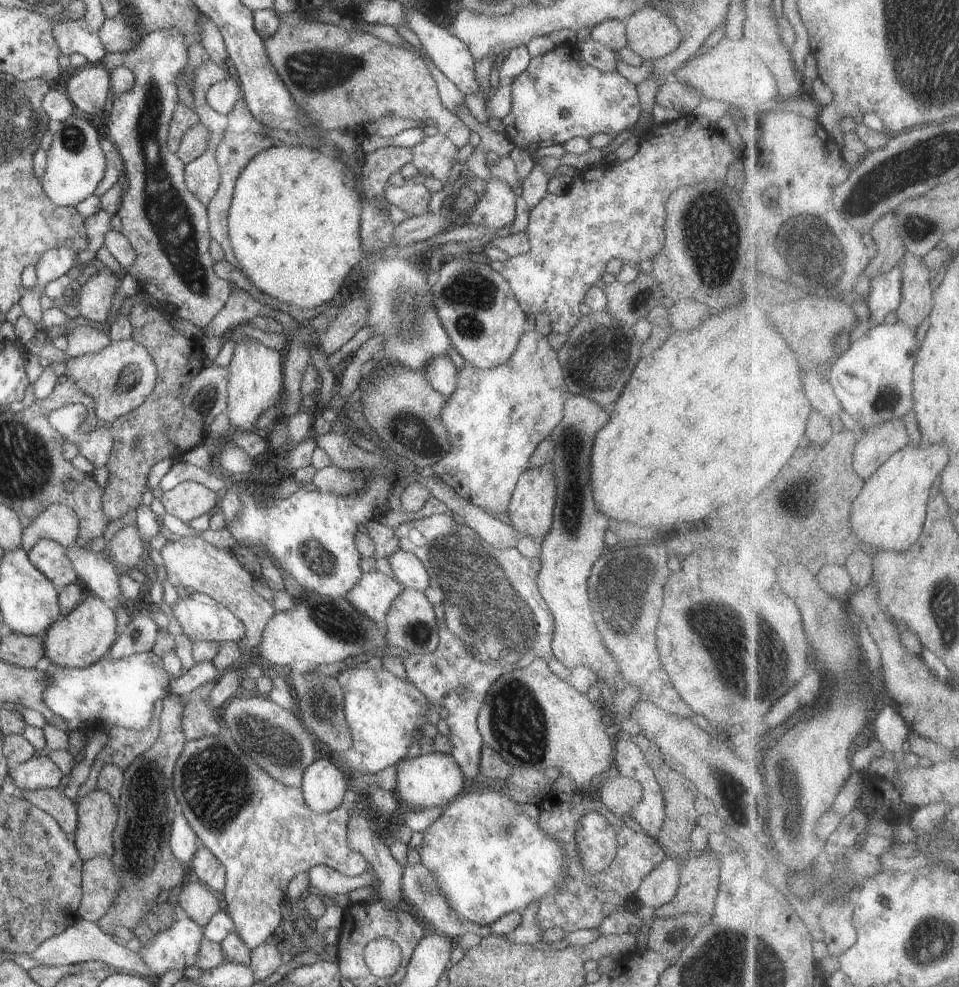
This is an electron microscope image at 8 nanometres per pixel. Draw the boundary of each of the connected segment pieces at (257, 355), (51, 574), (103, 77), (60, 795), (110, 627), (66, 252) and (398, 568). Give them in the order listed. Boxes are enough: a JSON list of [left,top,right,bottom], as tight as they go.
[[226,336,285,431],[28,539,77,590],[66,62,110,116],[18,787,77,836],[43,596,117,669],[20,247,77,296],[386,548,429,592]]

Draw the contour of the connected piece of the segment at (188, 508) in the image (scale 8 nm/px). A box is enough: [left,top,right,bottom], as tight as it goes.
[161,481,220,524]

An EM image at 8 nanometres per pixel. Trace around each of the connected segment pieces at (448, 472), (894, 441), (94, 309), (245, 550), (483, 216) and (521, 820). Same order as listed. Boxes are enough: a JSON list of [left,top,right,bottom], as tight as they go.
[[432,329,571,516],[856,422,912,478],[74,270,121,322],[227,469,392,599],[458,175,516,231],[417,790,567,925]]

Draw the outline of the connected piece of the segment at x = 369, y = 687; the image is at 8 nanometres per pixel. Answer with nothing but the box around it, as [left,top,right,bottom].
[336,662,428,773]

